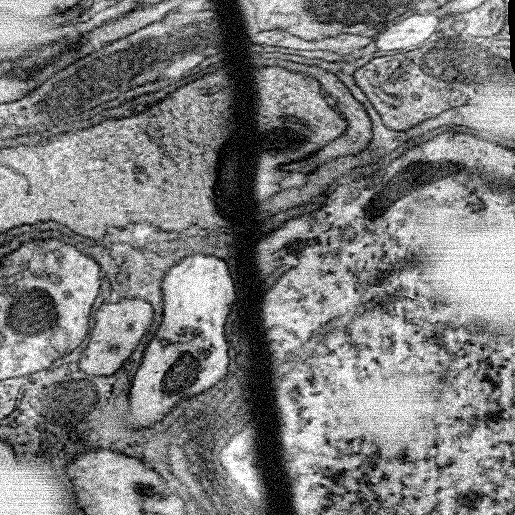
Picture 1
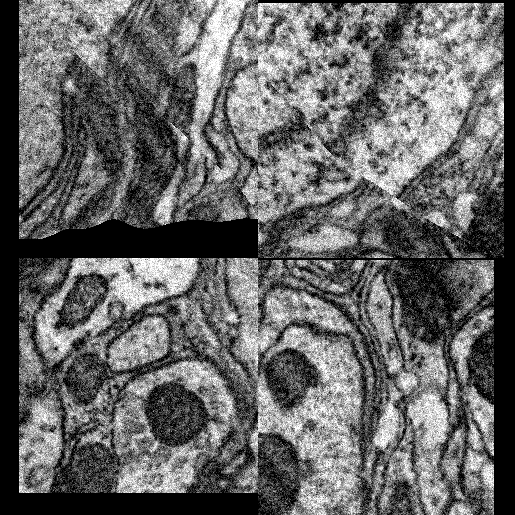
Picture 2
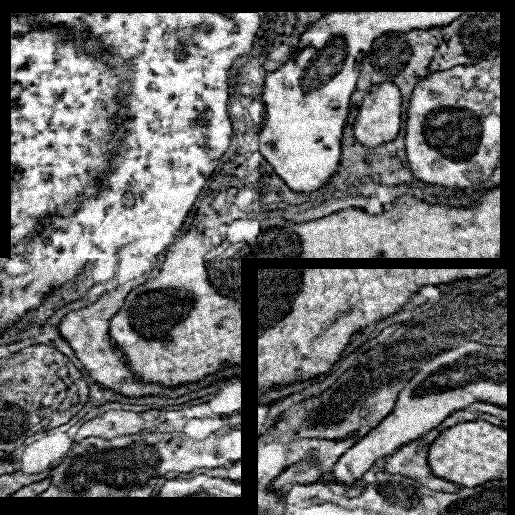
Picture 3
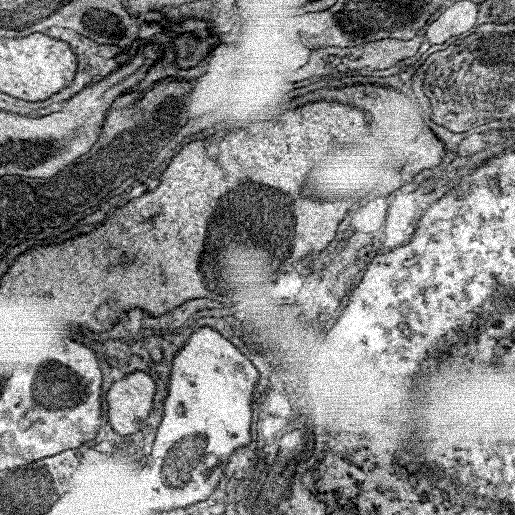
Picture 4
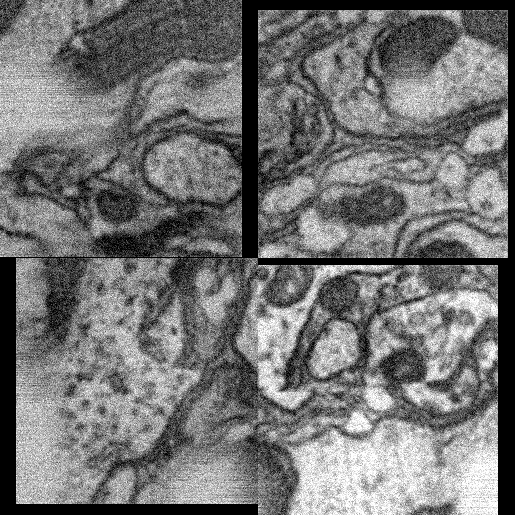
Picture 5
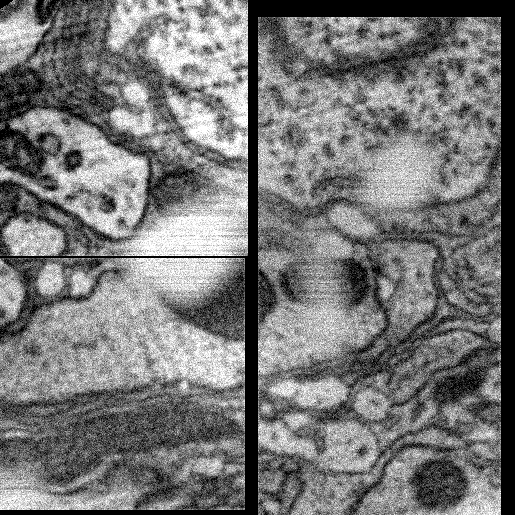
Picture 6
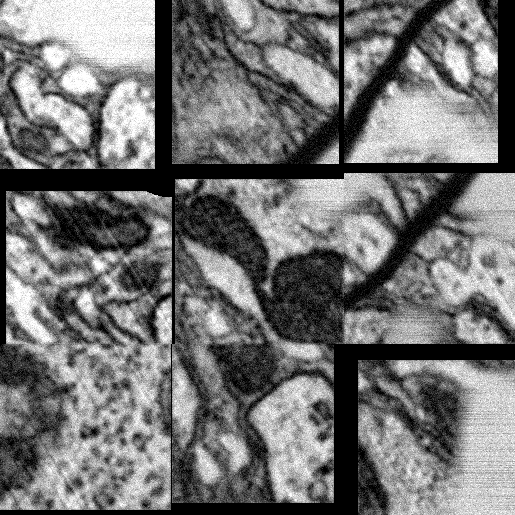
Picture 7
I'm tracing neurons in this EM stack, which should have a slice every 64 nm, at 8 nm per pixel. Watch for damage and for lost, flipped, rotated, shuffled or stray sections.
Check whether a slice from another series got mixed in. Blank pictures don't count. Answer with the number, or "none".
none

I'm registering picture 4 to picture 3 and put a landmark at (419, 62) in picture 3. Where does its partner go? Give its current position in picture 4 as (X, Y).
(93, 457)

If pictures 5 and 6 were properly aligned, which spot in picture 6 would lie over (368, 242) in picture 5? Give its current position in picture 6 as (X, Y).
(483, 413)

